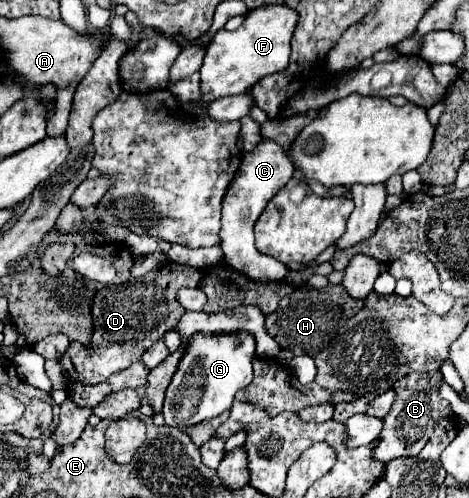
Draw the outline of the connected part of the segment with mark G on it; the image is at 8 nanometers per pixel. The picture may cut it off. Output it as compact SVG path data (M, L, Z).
M231 331L231 333L193 333L187 339L187 345L183 349L183 357L179 361L179 367L165 391L165 403L163 403L163 417L169 427L185 429L189 425L201 423L205 419L213 419L225 411L229 411L233 397L239 389L247 387L253 379L253 359L257 357L255 351L255 337L249 331Z

